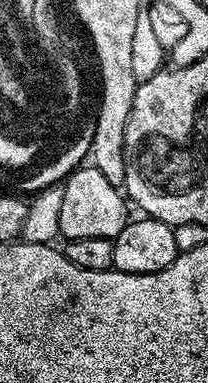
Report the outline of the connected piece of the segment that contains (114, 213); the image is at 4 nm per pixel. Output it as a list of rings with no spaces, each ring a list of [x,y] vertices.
[[[92,166],[76,167],[63,181],[63,207],[59,210],[59,233],[65,240],[107,238],[112,240],[123,231],[131,213],[125,209],[122,189],[111,186],[103,174]]]

